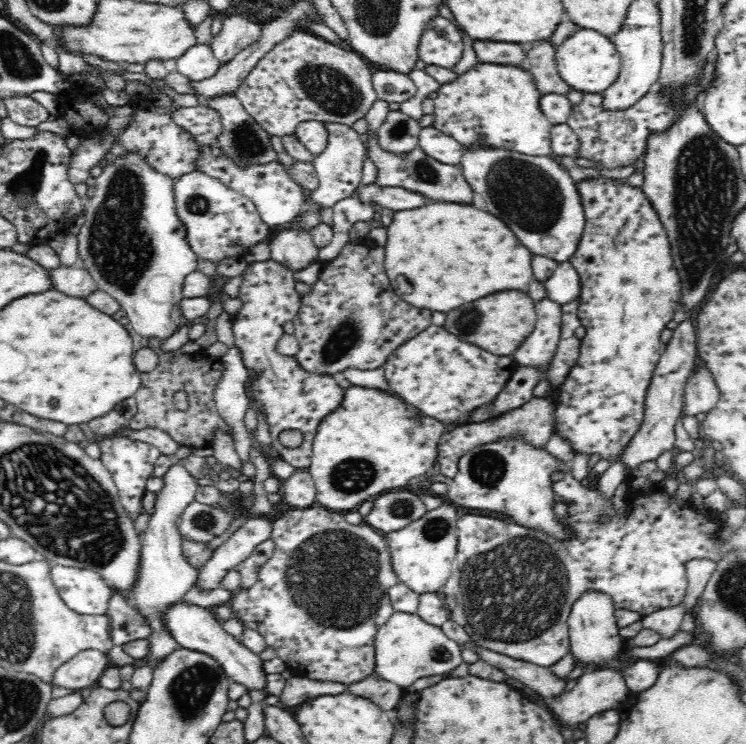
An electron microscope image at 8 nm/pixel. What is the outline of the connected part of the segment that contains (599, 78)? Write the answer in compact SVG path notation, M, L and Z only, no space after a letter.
M578 28L555 47L555 63L562 80L582 93L604 92L615 84L621 70L621 56L615 44L609 37L592 28Z

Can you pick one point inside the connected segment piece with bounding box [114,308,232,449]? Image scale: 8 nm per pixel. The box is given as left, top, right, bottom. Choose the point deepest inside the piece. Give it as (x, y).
(197, 374)

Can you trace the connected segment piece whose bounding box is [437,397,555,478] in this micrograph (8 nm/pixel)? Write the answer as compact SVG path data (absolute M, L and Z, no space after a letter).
M532 397L528 402L521 407L506 411L502 413L500 418L494 420L486 420L480 423L464 424L464 426L457 426L453 430L442 435L438 440L438 458L440 463L440 474L452 478L458 470L458 463L461 456L466 452L472 450L475 446L485 445L491 442L505 439L506 437L520 437L524 441L528 441L530 445L536 447L545 447L546 442L554 433L554 401L552 398L536 398Z

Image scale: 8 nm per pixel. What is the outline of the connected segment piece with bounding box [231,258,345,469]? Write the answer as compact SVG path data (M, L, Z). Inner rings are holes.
M272 258L251 263L242 274L238 293L244 306L232 316L231 322L235 346L240 349L244 367L249 374L254 374L252 381L245 384L245 393L254 400L254 408L266 415L273 448L294 468L308 469L318 426L330 411L340 406L345 390L338 385L338 377L305 371L294 357L282 356L276 349L284 334L284 324L293 322L301 307L294 273ZM284 430L300 431L302 444L296 448L284 447L278 441L278 435Z

